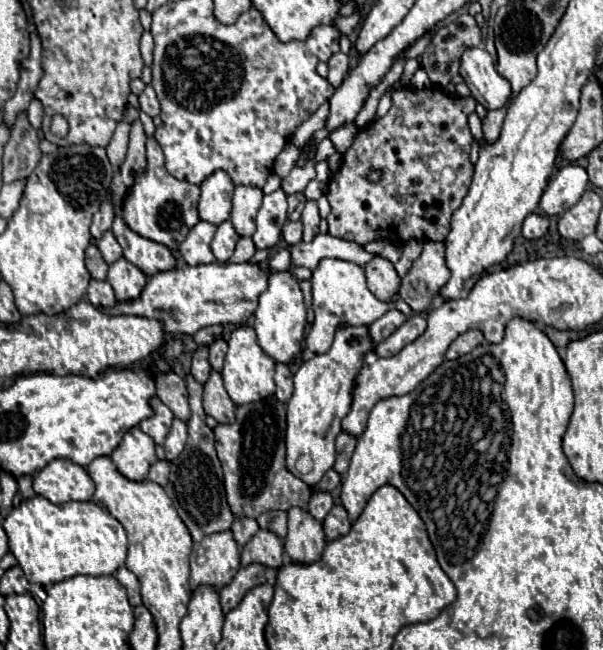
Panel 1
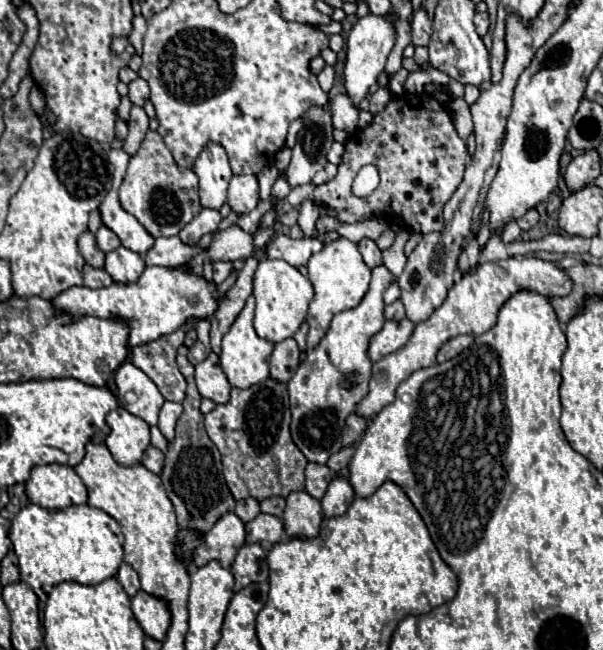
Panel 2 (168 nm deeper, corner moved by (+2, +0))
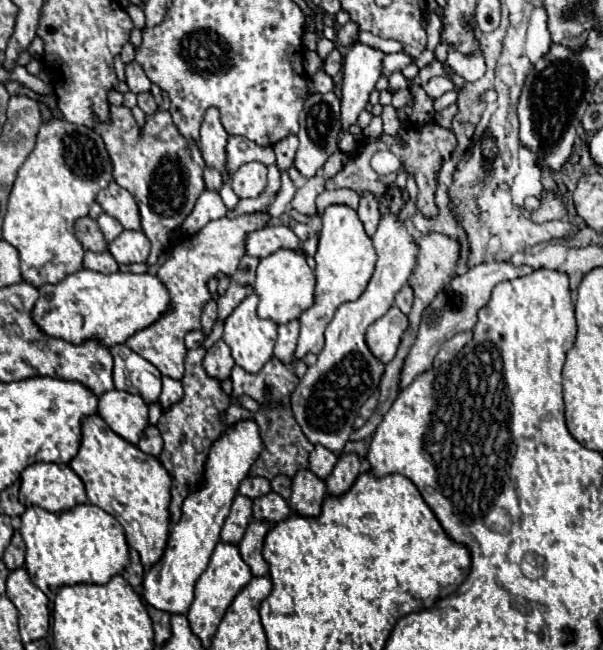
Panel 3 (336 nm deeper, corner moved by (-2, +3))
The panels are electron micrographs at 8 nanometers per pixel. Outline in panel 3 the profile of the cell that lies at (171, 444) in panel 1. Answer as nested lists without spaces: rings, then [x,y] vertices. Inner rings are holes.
[[[162,377],[162,393],[158,399],[162,409],[168,409],[168,405],[172,405],[172,401],[180,401],[180,393],[184,393],[180,381],[176,381],[172,377]]]

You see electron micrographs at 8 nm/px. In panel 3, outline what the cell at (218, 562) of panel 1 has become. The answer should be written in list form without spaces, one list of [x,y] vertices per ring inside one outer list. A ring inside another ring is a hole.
[[[236,495],[234,503],[232,503],[232,511],[230,515],[226,517],[224,521],[224,527],[222,527],[222,541],[226,543],[240,543],[242,535],[244,535],[244,529],[248,527],[252,519],[252,501],[244,495]]]

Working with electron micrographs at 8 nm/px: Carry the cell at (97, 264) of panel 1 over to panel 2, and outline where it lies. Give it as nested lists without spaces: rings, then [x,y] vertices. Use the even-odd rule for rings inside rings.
[[[84,232],[80,238],[78,238],[78,248],[80,248],[80,254],[84,256],[86,264],[92,266],[92,268],[102,268],[104,266],[104,252],[100,252],[98,244],[96,244],[96,238],[92,232]]]

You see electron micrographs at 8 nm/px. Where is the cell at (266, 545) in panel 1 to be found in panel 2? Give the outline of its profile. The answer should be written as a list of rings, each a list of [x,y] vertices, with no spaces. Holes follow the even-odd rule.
[[[258,514],[256,520],[246,524],[246,544],[262,544],[266,548],[278,544],[284,536],[282,520],[268,514]]]

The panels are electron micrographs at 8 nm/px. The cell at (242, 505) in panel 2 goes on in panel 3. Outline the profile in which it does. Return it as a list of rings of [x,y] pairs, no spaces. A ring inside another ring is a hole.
[[[246,477],[240,485],[240,491],[242,495],[250,497],[250,499],[256,499],[256,497],[262,497],[264,493],[270,493],[270,481],[266,477]]]

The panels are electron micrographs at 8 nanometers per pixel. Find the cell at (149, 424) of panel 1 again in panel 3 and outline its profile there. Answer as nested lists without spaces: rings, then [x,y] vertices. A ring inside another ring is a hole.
[[[114,345],[108,349],[114,357],[114,385],[116,389],[138,393],[144,397],[146,403],[158,401],[160,389],[162,389],[162,375],[160,371],[128,349],[126,345]]]

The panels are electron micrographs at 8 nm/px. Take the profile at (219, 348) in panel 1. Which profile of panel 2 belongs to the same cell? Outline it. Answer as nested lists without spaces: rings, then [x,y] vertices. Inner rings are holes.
[[[250,256],[244,264],[244,268],[240,270],[240,276],[236,280],[236,284],[224,294],[212,322],[212,330],[210,330],[210,340],[212,340],[212,352],[220,354],[220,344],[222,344],[222,336],[228,332],[228,328],[234,324],[236,316],[240,314],[240,310],[246,304],[246,298],[252,292],[252,276],[254,270],[258,266],[258,260],[254,256]]]

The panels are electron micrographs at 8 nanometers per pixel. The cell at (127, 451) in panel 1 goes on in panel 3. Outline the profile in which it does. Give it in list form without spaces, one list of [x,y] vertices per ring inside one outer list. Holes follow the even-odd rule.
[[[108,391],[98,399],[98,413],[114,433],[134,443],[148,427],[148,405],[140,395],[126,391]]]

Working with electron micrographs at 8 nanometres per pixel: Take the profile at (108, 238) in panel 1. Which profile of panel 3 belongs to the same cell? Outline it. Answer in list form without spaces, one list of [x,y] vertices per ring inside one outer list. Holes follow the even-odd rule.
[[[100,213],[100,217],[98,217],[98,225],[100,225],[100,229],[102,229],[102,233],[104,233],[104,237],[106,237],[108,243],[114,241],[114,239],[124,231],[122,223],[120,223],[118,219],[106,215],[106,213]]]

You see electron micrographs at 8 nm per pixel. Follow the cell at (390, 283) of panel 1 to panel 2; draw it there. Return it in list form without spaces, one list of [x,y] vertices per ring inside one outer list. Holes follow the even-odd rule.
[[[364,238],[364,240],[358,242],[358,248],[360,248],[360,254],[362,254],[362,258],[364,258],[364,262],[366,262],[366,266],[368,266],[370,270],[382,264],[382,252],[380,252],[380,248],[376,246],[374,240]]]

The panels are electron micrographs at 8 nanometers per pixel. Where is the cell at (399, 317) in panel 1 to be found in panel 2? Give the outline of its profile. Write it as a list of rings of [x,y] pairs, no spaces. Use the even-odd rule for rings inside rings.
[[[396,300],[396,302],[392,302],[390,306],[384,308],[386,320],[398,320],[398,318],[404,318],[404,316],[406,316],[406,312],[404,312],[404,304],[400,300]]]

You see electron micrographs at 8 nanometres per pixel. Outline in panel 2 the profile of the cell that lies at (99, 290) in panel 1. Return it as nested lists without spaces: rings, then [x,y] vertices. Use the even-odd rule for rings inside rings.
[[[84,268],[84,286],[86,288],[106,288],[112,284],[112,278],[102,268]]]

